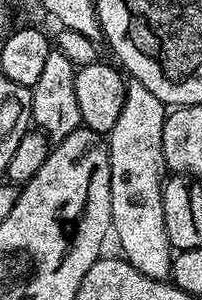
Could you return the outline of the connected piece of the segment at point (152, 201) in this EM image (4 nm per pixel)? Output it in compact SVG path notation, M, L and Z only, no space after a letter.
M128 79L126 81L125 102L121 106L121 115L117 117L117 126L106 137L109 166L111 167L111 226L113 236L119 239L122 259L128 260L141 274L154 280L167 280L171 275L171 258L173 249L169 242L169 234L165 234L165 210L163 209L163 182L165 165L161 150L161 134L167 121L168 105L153 94L153 90L145 90L141 82Z

